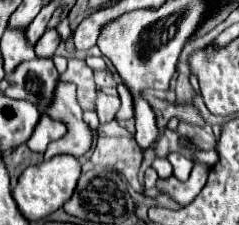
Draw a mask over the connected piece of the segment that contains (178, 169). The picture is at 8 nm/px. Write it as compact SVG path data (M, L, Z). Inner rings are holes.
M171 153L167 156L171 165L173 165L173 175L179 179L179 181L187 181L189 179L189 173L191 173L191 161L189 159L183 159L179 153Z

